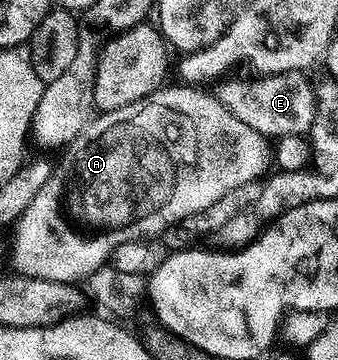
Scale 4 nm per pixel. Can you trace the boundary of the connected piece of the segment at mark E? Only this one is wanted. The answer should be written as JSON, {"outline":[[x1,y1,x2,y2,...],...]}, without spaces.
{"outline":[[287,71,286,73,266,73,264,75,253,75,250,81,244,81,243,78,237,77,234,81,222,80,221,86,215,89,215,95,219,99,219,103,223,103,223,107,227,107,227,111,231,111,231,115,235,115,235,119,243,119,243,123,247,123,247,127,259,131,263,136,270,139,280,139,283,137,296,137,298,135,308,134,313,116,315,115,315,89,304,72]]}

